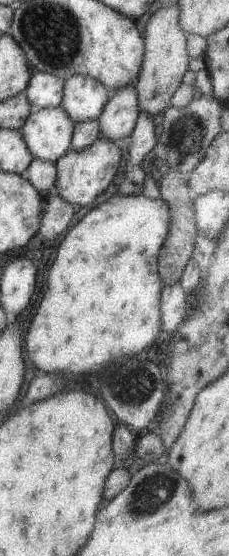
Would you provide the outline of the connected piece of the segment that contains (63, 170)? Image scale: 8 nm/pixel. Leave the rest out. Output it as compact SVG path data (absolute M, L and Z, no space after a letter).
M101 135L83 150L68 150L55 163L57 182L53 190L72 205L84 207L92 203L114 181L114 177L120 169L120 161L122 161L120 149L121 147L117 142Z

